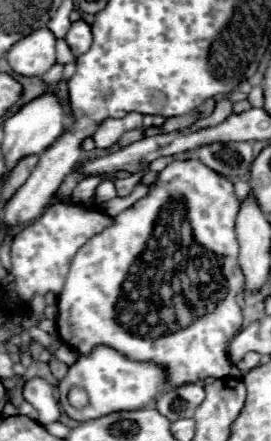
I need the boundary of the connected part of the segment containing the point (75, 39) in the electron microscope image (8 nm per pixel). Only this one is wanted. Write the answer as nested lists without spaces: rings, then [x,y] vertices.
[[[78,20],[70,26],[68,34],[66,34],[66,42],[72,50],[72,56],[78,58],[80,54],[84,54],[90,46],[92,46],[92,32],[90,26],[84,20]]]

